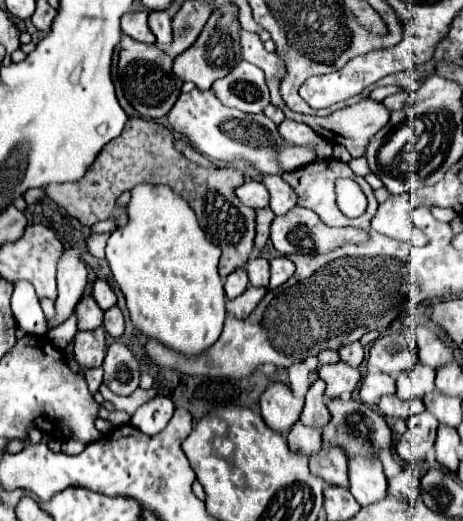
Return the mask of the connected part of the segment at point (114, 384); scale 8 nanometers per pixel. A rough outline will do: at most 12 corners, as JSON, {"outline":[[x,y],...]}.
{"outline":[[124,343],[104,359],[104,385],[116,395],[138,389],[138,361]]}

